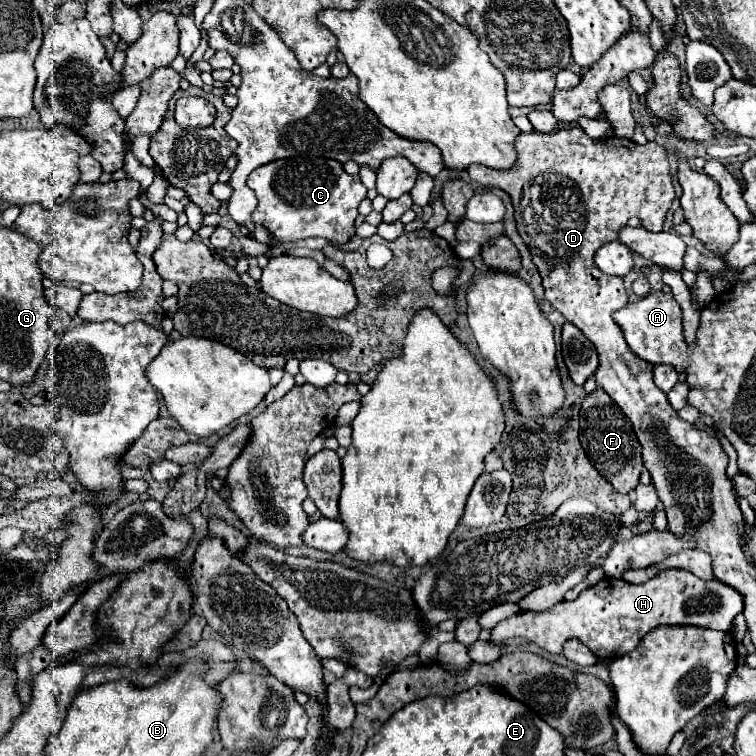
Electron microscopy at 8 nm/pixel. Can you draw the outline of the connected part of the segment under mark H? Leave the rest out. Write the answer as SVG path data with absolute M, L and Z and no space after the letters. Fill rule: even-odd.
M664 570L644 584L604 578L596 586L580 592L572 602L558 602L542 612L518 612L492 630L492 642L502 642L514 636L536 642L540 648L558 654L568 638L584 642L600 660L612 660L632 652L640 640L658 626L700 626L728 632L732 620L742 612L740 594L718 580L702 582L686 570Z

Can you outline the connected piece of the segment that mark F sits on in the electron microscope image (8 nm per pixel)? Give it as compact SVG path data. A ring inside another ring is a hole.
M600 388L586 396L580 408L580 442L586 450L592 466L612 484L620 494L628 494L640 484L642 464L642 446L632 430L630 420L616 406L616 402Z

